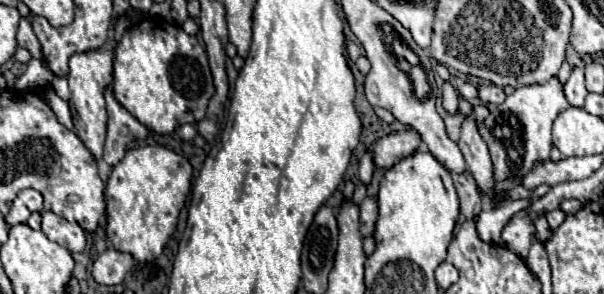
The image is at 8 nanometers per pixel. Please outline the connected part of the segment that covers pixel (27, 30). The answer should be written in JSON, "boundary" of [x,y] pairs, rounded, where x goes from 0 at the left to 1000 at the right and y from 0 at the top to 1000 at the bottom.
{"boundary":[[[38,58],[35,78],[31,78],[31,119],[28,119],[28,133],[31,133],[31,153],[41,160],[41,167],[48,167],[55,194],[61,194],[61,201],[71,194],[68,146],[65,146],[65,133],[61,133],[55,92],[51,92],[51,71],[45,58]]]}

